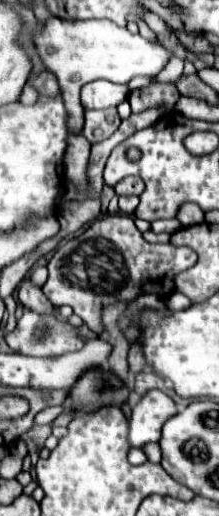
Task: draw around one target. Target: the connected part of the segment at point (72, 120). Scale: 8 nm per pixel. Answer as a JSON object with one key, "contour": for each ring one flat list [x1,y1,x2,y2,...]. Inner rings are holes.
{"contour":[[51,17,45,21,39,21,39,31,33,33,33,45,37,49,37,55,41,57,43,65,55,73,63,101,67,107,67,127,71,127,71,135,67,139,67,151,65,151,65,175,69,175,79,187,85,181,85,167,89,159,89,147,83,139,83,111,79,101,79,91,85,83,107,79,113,83,127,83,135,75,153,77,157,75,171,53,159,45,143,39,141,35,133,35,127,31,127,27,121,27,117,23,111,23,109,19,87,19,87,21,65,21,59,17]]}

